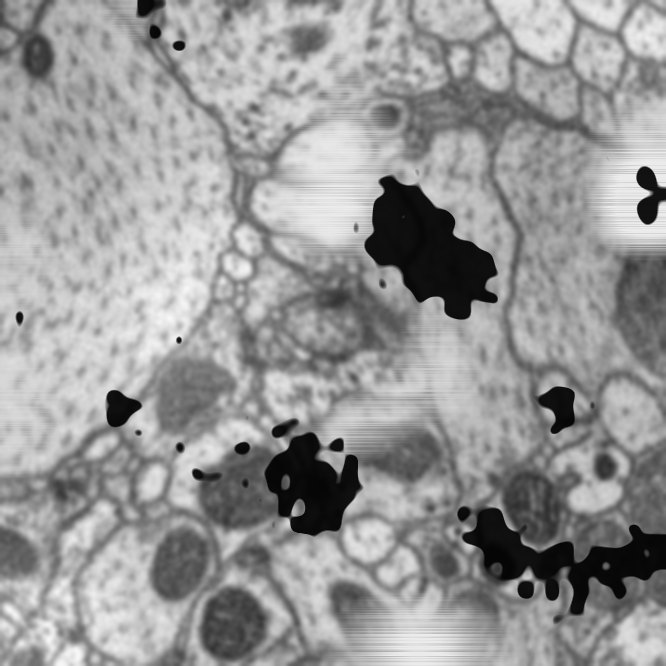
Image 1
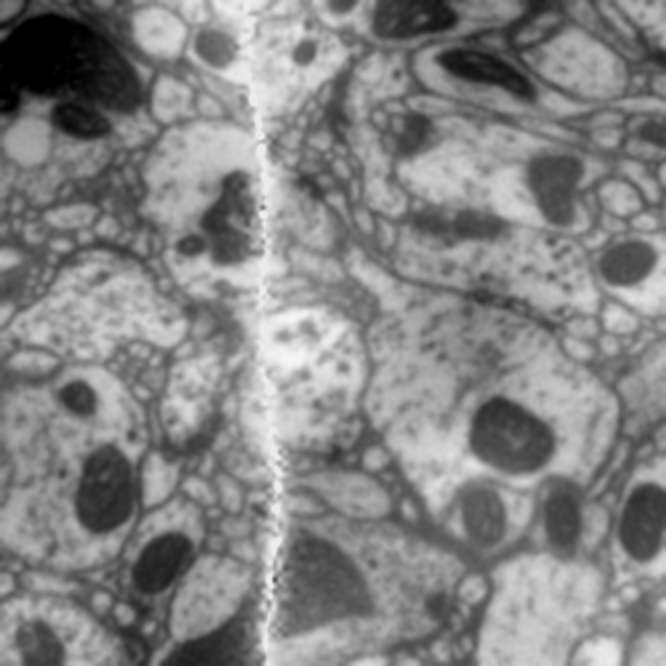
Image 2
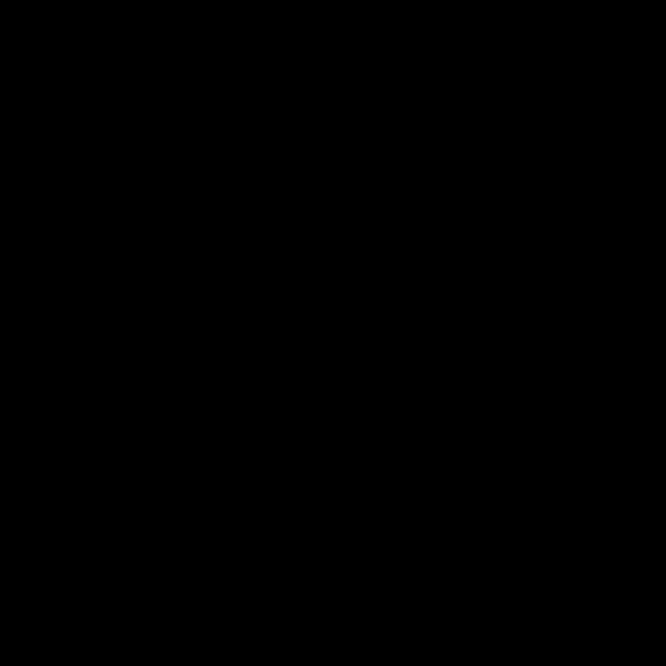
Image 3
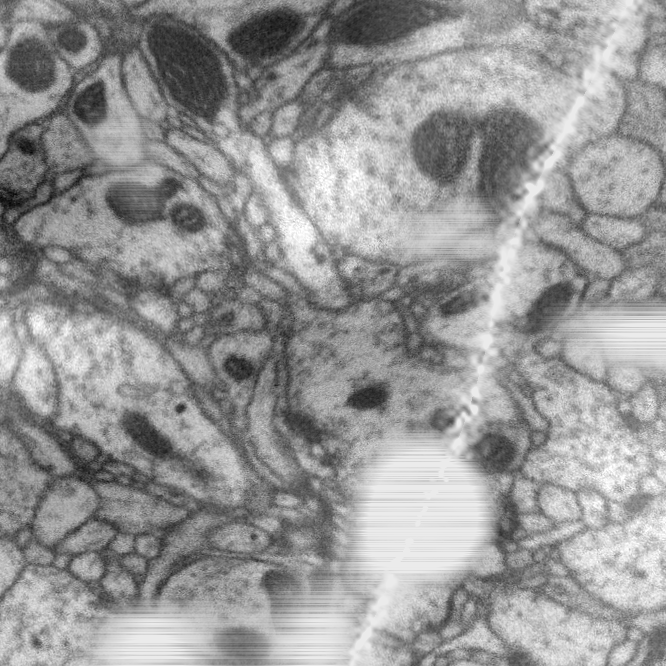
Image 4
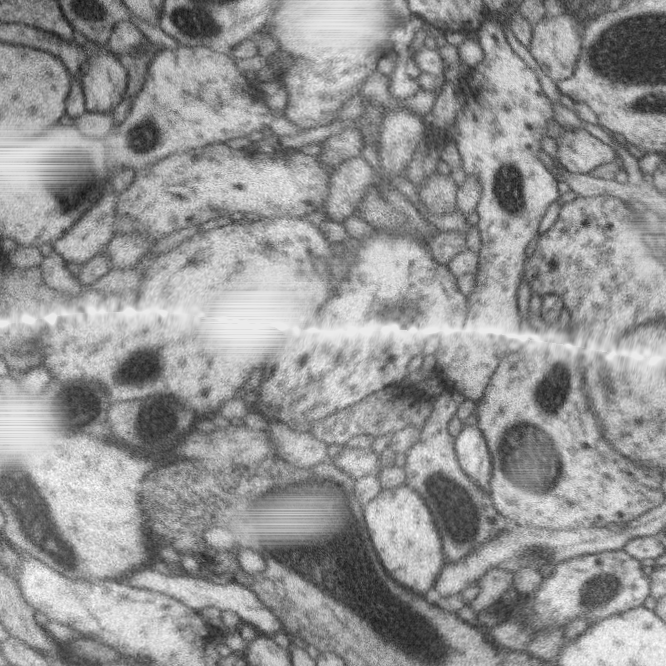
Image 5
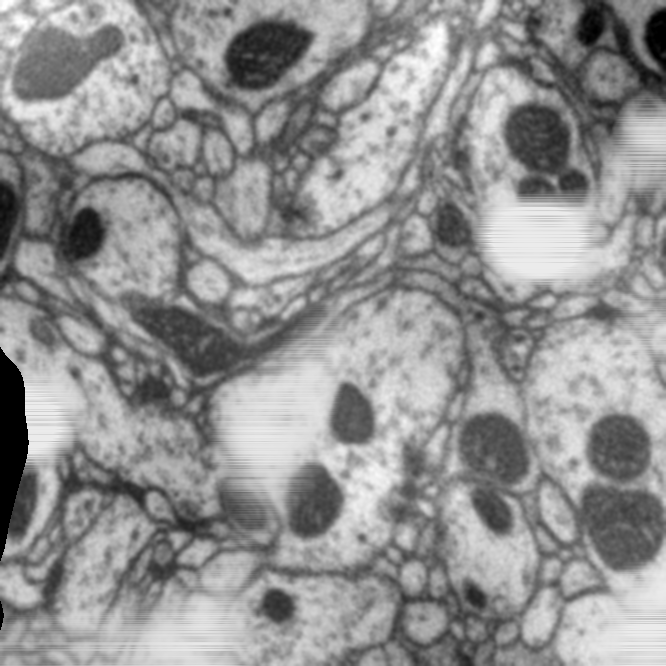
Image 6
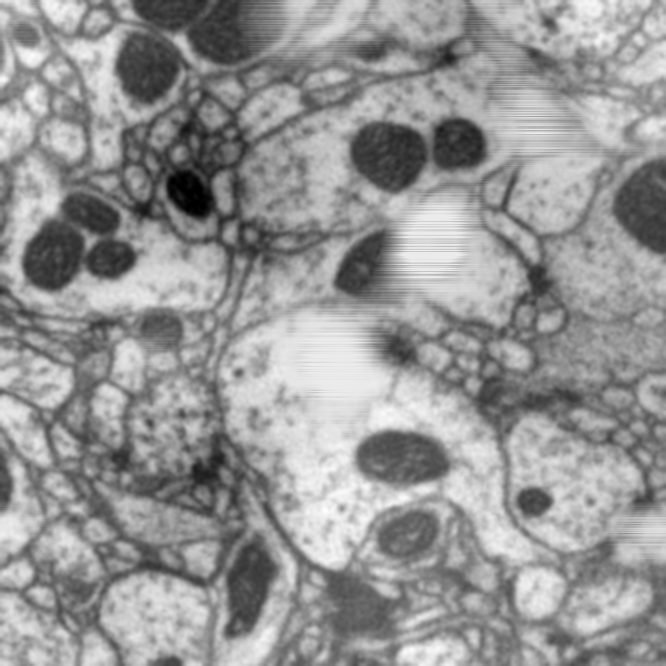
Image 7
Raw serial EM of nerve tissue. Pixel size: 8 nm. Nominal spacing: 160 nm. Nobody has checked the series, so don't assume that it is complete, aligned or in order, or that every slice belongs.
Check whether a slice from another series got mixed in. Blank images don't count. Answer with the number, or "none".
1

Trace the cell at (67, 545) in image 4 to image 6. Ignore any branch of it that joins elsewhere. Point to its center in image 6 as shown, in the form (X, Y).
(217, 150)

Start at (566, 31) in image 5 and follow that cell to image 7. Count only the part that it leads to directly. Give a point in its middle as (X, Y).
(7, 130)

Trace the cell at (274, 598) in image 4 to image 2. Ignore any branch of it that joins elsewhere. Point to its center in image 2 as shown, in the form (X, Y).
(211, 590)

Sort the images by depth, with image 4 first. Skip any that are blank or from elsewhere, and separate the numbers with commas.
4, 6, 7, 2, 5

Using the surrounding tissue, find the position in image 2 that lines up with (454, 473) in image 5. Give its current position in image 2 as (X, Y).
(166, 526)

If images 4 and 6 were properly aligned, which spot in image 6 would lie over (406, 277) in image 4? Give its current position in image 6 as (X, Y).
(497, 405)

